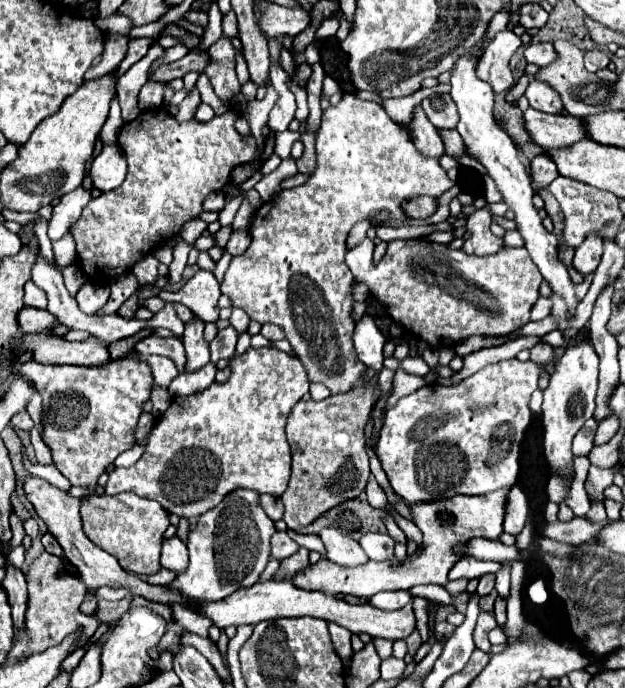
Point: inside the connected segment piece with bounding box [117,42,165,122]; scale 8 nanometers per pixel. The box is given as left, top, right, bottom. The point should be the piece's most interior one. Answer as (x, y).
(129, 84)

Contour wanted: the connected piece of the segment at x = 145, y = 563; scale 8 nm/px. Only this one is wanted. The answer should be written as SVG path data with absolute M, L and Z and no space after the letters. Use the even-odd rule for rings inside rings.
M131 492L117 496L91 494L85 500L81 500L81 520L89 540L97 544L101 550L115 556L121 568L139 576L155 574L161 568L161 542L163 532L169 526L169 514L155 500L139 498Z

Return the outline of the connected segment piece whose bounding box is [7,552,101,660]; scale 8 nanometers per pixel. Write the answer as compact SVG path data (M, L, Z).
M43 552L37 560L33 560L27 568L25 580L29 580L29 600L27 600L27 612L25 612L25 628L21 632L15 632L13 646L9 650L7 660L23 660L31 654L39 654L47 650L49 646L57 646L63 642L65 636L73 634L75 630L81 630L79 648L89 642L89 638L95 634L101 620L97 616L85 616L79 612L79 606L85 598L85 584L83 580L77 580L73 576L63 574L65 560L51 556Z

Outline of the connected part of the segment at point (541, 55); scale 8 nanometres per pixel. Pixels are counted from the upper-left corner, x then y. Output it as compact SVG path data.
M531 42L525 52L523 52L525 60L537 66L547 66L557 58L557 52L553 48L551 42Z

